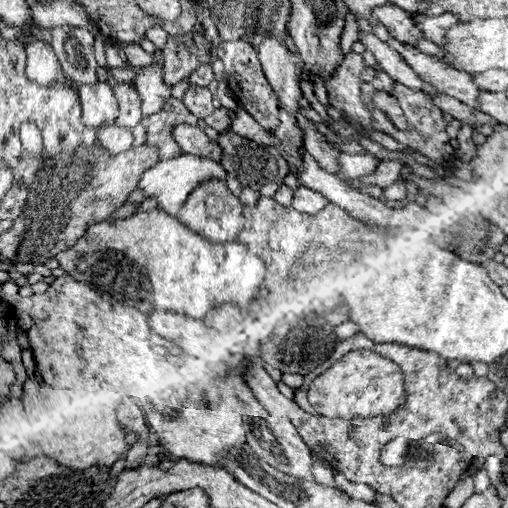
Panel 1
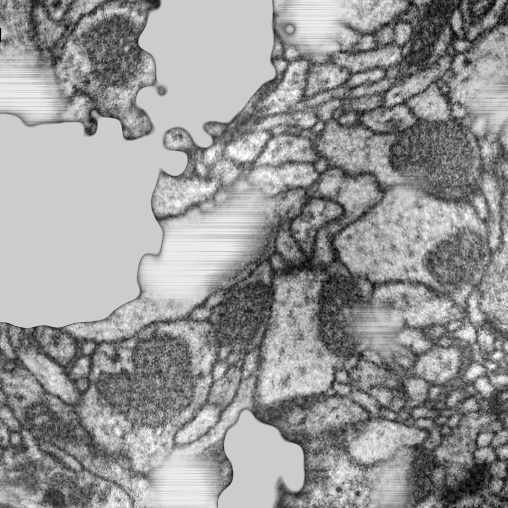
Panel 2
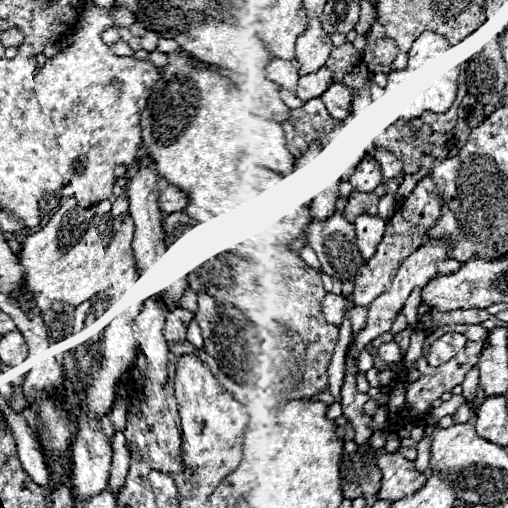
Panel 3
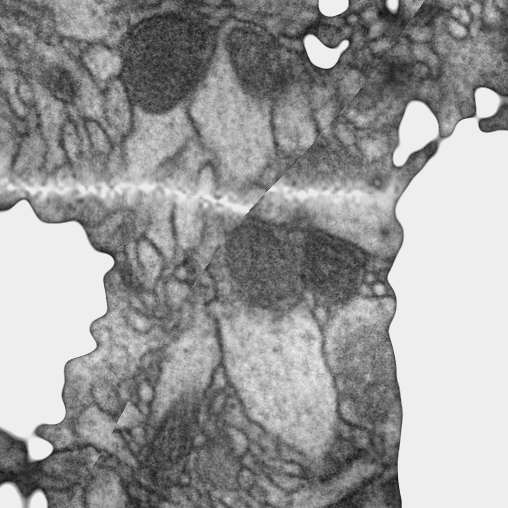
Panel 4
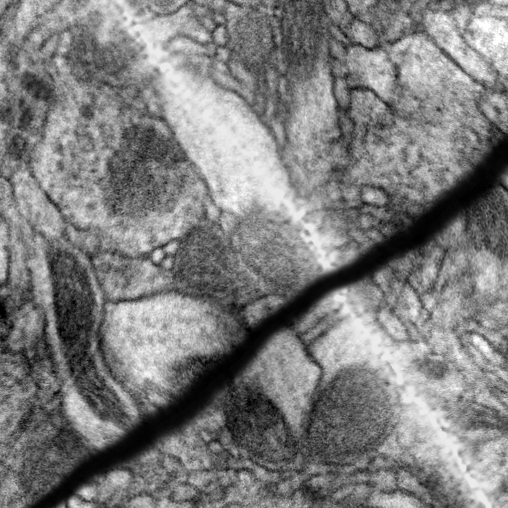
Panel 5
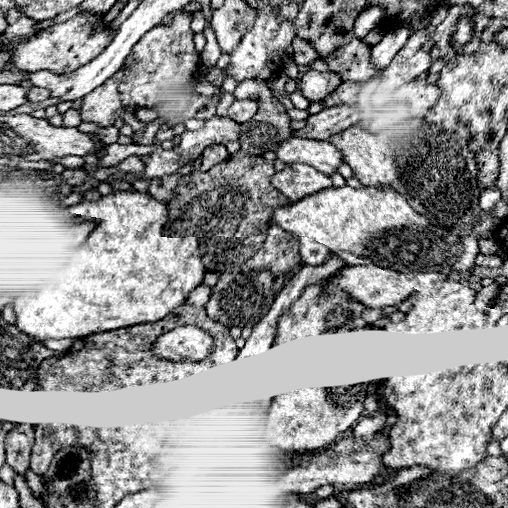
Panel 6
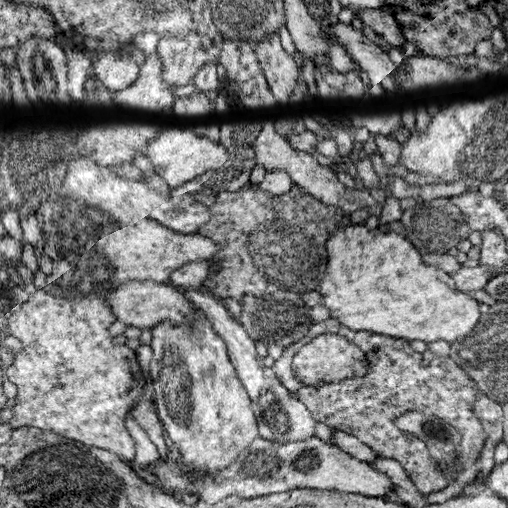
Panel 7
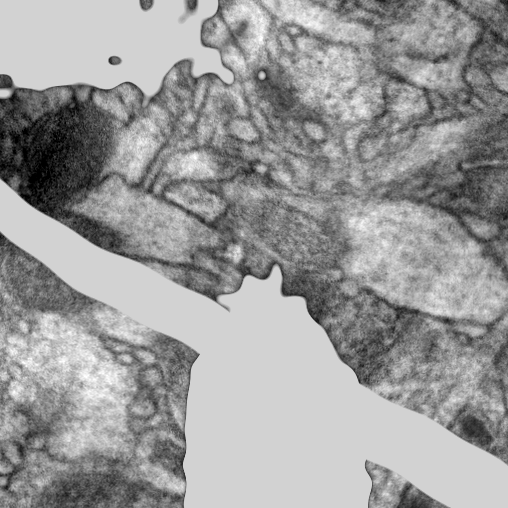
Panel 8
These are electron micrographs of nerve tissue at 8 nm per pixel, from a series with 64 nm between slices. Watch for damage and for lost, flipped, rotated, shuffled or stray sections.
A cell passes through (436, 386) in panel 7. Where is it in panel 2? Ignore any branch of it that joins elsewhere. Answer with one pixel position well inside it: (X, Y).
(137, 397)

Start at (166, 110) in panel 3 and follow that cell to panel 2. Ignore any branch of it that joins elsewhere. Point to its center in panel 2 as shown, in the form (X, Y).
(412, 237)

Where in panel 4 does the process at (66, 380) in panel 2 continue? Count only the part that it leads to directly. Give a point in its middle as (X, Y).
(323, 494)

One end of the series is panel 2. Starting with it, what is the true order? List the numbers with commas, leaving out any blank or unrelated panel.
2, 4, 5, 8, 6, 7, 1, 3

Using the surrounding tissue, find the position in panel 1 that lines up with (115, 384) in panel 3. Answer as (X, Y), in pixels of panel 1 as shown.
(320, 469)

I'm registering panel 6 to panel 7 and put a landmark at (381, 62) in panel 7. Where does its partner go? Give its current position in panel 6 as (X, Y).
(127, 28)

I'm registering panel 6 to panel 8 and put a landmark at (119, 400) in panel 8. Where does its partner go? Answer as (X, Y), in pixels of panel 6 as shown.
(411, 400)

